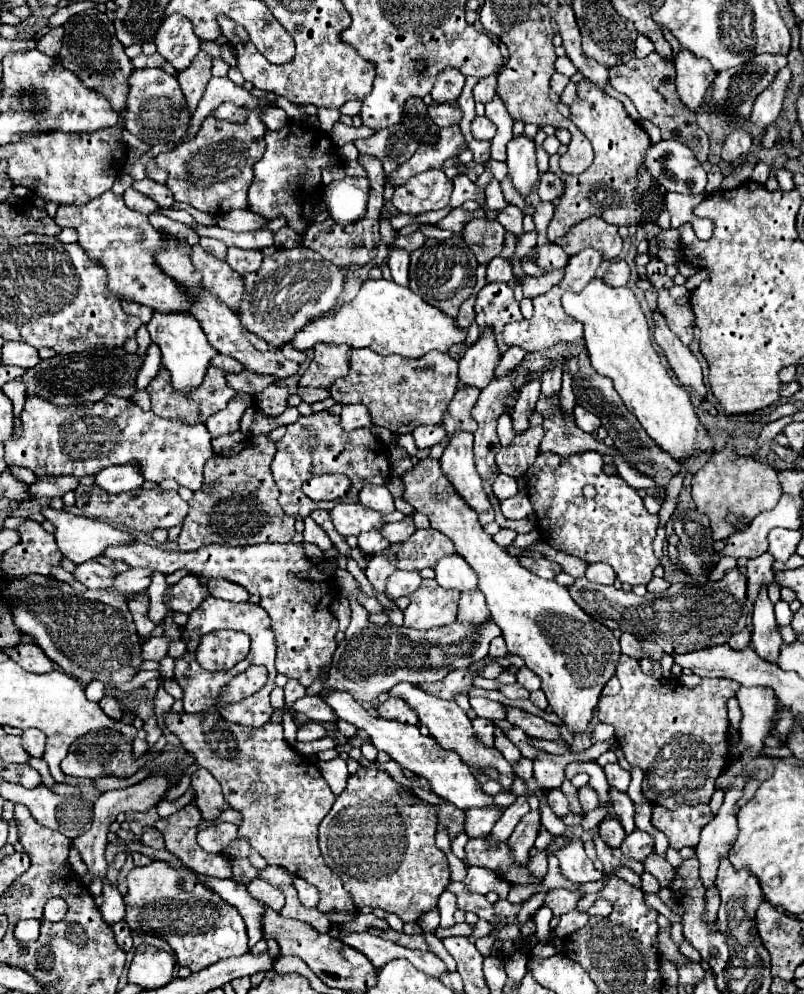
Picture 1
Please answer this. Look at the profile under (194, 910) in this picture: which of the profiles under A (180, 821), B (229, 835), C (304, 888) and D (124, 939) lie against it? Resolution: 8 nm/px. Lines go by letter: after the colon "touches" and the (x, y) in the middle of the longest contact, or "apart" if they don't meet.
A: touches (190, 868)
B: apart
C: apart
D: touches (128, 925)

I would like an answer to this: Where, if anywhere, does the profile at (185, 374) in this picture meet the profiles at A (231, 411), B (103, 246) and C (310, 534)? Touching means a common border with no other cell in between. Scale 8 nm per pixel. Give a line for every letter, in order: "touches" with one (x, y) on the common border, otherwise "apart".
A: apart
B: touches (171, 311)
C: apart

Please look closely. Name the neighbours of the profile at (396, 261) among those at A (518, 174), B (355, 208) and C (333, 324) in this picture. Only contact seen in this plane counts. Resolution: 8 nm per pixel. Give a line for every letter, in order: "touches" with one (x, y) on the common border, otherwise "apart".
A: apart
B: apart
C: touches (397, 283)

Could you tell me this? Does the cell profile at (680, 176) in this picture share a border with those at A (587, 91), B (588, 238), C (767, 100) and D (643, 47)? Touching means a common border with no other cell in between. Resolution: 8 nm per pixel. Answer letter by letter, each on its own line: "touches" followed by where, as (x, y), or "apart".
A: touches (643, 155)
B: apart
C: apart
D: apart

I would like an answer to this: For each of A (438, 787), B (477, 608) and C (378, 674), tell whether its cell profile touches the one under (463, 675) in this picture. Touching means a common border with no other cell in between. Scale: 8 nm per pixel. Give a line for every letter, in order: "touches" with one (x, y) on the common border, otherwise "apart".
A: apart
B: apart
C: touches (452, 670)

